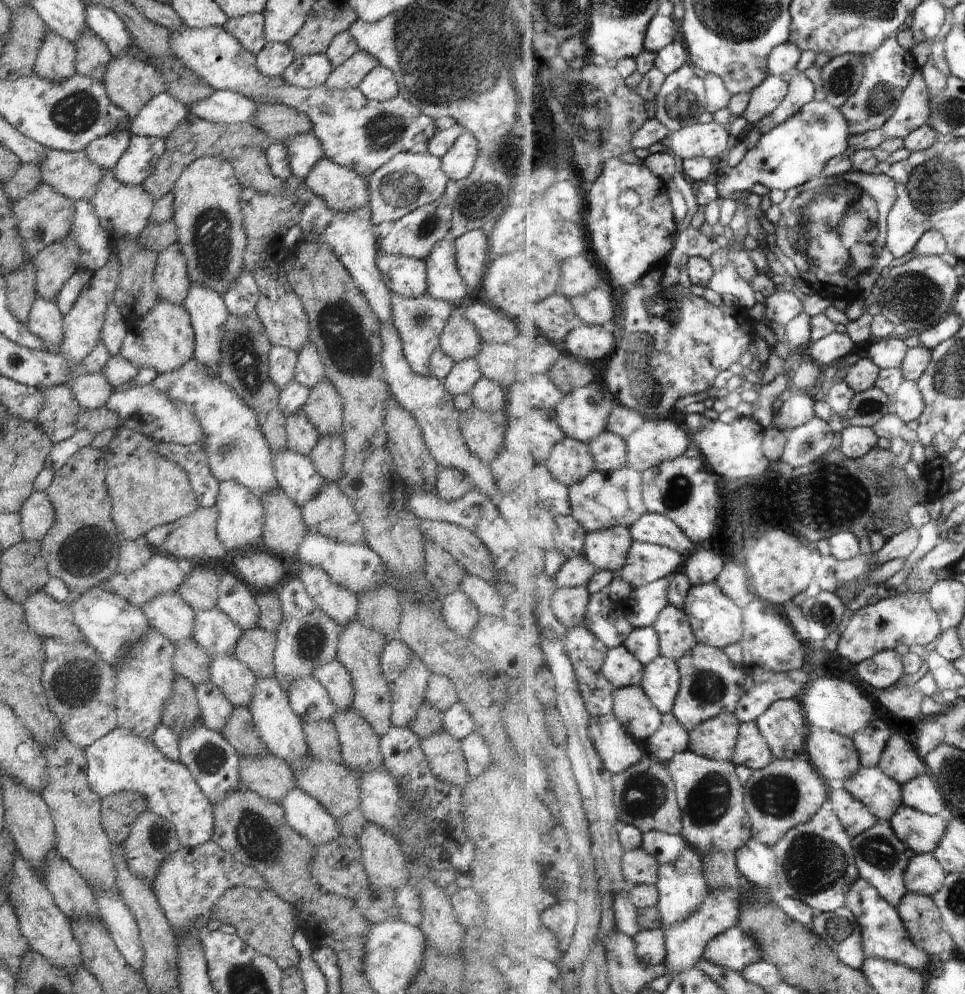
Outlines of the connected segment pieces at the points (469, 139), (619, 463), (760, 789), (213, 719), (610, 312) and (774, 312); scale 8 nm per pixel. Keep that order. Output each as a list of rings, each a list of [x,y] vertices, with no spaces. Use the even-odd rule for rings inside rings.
[[[464,130],[454,142],[448,153],[441,159],[442,172],[449,180],[454,182],[468,177],[472,172],[478,154],[482,150],[474,136]]]
[[[606,430],[589,443],[600,472],[614,472],[630,465],[631,448],[628,441],[615,432]]]
[[[807,755],[795,759],[774,759],[770,766],[754,771],[745,783],[745,804],[753,820],[753,838],[775,847],[799,824],[810,822],[831,796],[832,789]]]
[[[210,680],[194,686],[200,718],[207,728],[221,732],[234,710],[233,705],[227,700],[222,690],[219,690],[218,686]]]
[[[592,290],[576,298],[576,312],[588,324],[608,324],[616,318],[616,304],[608,290]]]
[[[780,286],[774,296],[771,296],[766,302],[766,316],[787,327],[790,322],[796,320],[805,311],[804,308],[804,301]]]

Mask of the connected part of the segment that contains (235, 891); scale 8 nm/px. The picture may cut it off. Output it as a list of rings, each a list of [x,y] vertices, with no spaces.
[[[244,886],[227,889],[211,909],[211,920],[222,925],[231,924],[236,927],[236,935],[258,954],[271,959],[282,971],[296,967],[301,960],[299,953],[293,947],[291,937],[295,928],[301,927],[289,904],[280,900],[272,890],[258,891]]]

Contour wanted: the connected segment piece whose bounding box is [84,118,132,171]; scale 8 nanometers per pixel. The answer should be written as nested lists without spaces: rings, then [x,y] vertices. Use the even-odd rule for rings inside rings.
[[[128,118],[128,129],[115,129],[107,136],[95,139],[84,149],[89,160],[101,170],[112,170],[129,148],[132,133],[129,130],[131,120]]]

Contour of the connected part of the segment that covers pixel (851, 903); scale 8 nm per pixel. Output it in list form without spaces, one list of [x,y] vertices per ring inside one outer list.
[[[858,878],[846,894],[846,907],[854,912],[862,925],[867,956],[906,964],[918,972],[924,972],[928,966],[932,965],[934,959],[915,943],[899,908],[888,902],[874,884],[870,884],[865,878]]]

